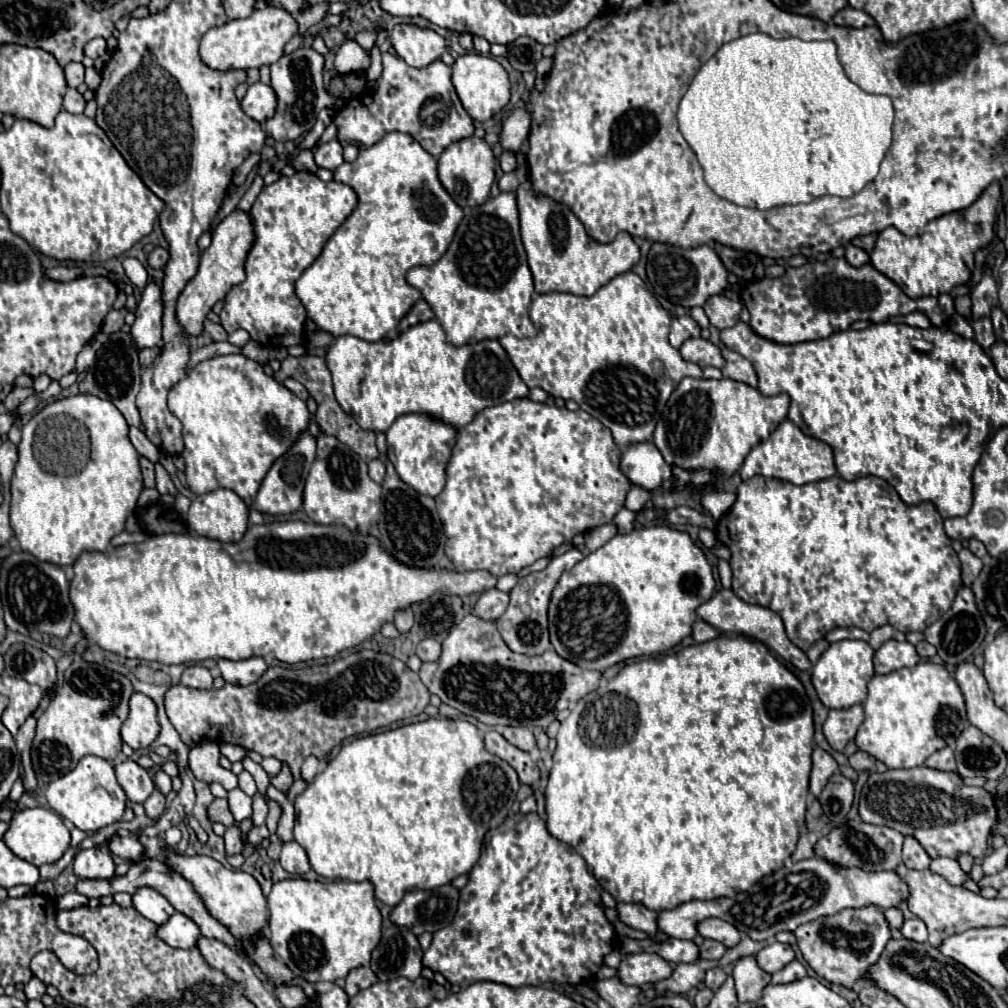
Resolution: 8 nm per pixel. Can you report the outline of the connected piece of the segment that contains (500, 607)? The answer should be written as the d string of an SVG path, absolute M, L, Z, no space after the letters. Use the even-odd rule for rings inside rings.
M490 589L478 597L478 603L474 605L474 613L486 621L494 621L504 613L506 607L508 607L508 593Z

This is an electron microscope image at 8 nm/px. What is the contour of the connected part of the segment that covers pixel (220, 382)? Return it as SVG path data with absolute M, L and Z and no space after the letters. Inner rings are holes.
M220 355L198 363L170 389L168 409L182 423L190 491L202 495L226 487L246 503L252 503L272 463L308 431L310 423L306 403L244 355Z

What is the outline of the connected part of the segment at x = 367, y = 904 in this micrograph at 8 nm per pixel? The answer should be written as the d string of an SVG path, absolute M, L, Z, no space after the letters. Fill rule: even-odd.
M286 879L272 885L268 895L268 929L270 929L270 945L274 953L284 961L284 965L296 973L296 977L306 979L308 983L320 981L336 981L338 977L346 977L356 967L368 967L370 955L382 937L382 915L376 905L374 885L370 881L306 881L306 879Z

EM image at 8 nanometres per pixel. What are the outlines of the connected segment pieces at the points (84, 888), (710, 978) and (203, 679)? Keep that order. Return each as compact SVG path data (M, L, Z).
M144 859L144 861L140 861L140 863L132 863L126 875L114 875L112 879L80 879L80 881L76 883L76 891L78 891L80 895L86 895L88 899L90 899L90 897L96 897L96 899L98 899L98 897L104 897L104 895L114 895L114 893L120 893L120 891L126 891L126 893L132 895L132 893L136 893L136 889L140 889L140 887L150 887L150 889L156 889L160 895L164 895L176 911L184 913L186 917L190 917L190 919L200 927L200 931L202 931L204 937L212 937L212 939L224 941L228 947L234 947L236 951L240 951L240 941L236 941L236 939L228 933L226 927L222 927L216 919L212 919L212 917L208 915L204 903L202 903L200 897L194 893L192 885L190 885L184 877L180 877L178 873L170 871L170 869L166 867L166 863L162 863L162 861Z
M720 967L706 971L706 979L704 979L704 983L706 983L708 989L716 991L716 989L720 989L720 985L722 985L724 981L726 981L726 973L724 973Z
M190 665L184 669L180 683L192 689L212 689L212 675L202 665Z

